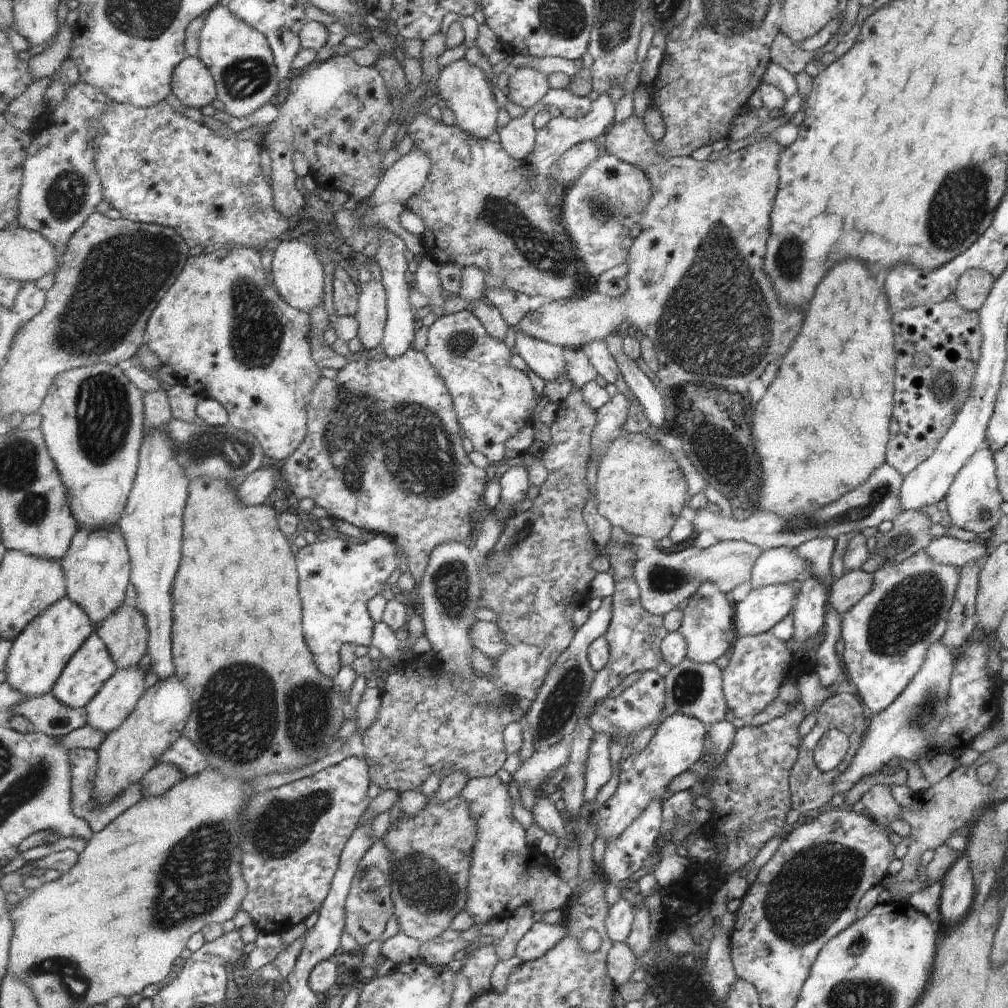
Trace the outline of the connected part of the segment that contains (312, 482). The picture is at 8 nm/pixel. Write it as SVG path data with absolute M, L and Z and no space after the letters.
M413 346L399 358L389 358L382 355L376 359L360 359L350 361L350 363L342 368L335 380L323 377L323 380L317 384L317 388L313 390L313 394L309 397L307 404L307 412L309 412L309 434L305 438L305 442L291 456L284 459L278 467L281 470L282 486L287 489L287 494L293 493L297 499L311 498L316 506L326 510L326 516L345 520L361 530L370 530L377 535L385 535L395 541L401 549L403 558L407 562L408 570L415 576L417 582L416 590L413 592L413 606L417 616L423 616L423 602L421 602L421 582L423 576L429 566L429 561L433 550L445 542L463 542L471 530L473 530L473 522L475 510L481 510L481 498L486 494L488 483L491 480L491 469L475 466L465 448L463 448L464 433L459 421L459 416L455 412L455 404L453 398L449 394L449 388L445 384L445 380L439 376L437 368L433 368L433 364L427 360L427 356L422 351L413 349Z

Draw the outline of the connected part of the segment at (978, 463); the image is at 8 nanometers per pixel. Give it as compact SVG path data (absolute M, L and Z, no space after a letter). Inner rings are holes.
M989 449L975 451L957 470L943 501L953 526L974 532L980 539L993 531L1003 514L1005 505L997 490L995 465Z

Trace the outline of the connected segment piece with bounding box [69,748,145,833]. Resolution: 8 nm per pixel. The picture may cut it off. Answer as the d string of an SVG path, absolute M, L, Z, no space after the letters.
M77 748L70 750L69 760L71 761L71 768L73 773L73 812L75 816L86 820L95 833L101 832L107 828L116 818L121 814L127 812L129 808L133 808L138 802L144 799L145 794L141 788L141 782L131 784L125 792L119 794L119 798L111 800L107 806L101 806L95 796L93 796L93 788L95 788L95 779L97 778L97 770L99 770L100 757L98 750Z

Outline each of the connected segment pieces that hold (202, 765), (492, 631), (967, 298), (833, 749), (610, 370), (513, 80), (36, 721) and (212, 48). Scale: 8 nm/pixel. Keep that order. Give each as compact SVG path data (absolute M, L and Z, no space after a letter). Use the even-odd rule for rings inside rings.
M181 737L175 744L169 747L169 750L161 756L160 762L173 762L183 770L184 776L193 776L201 774L209 768L209 758L187 738Z
M479 621L471 628L471 642L491 661L507 652L507 642L496 622Z
M964 270L952 292L957 306L965 312L976 312L983 306L993 282L995 282L995 278L984 270Z
M831 729L817 741L812 759L819 771L833 771L841 762L846 761L847 751L847 737L842 732Z
M602 339L594 340L581 348L584 356L590 361L596 372L601 375L607 383L614 384L615 380L623 378L619 364L607 343Z
M527 67L512 69L507 80L509 100L522 110L533 108L551 89L549 75Z
M53 693L27 697L17 706L17 715L29 718L40 733L61 737L88 724L86 707L71 708L57 700Z
M218 4L205 14L205 26L201 31L201 54L199 57L204 61L205 66L212 72L217 84L218 100L224 104L223 110L235 118L247 118L253 112L257 112L267 102L274 102L278 90L281 88L279 76L277 76L276 57L273 54L272 45L268 37L245 20L237 18L228 5Z

